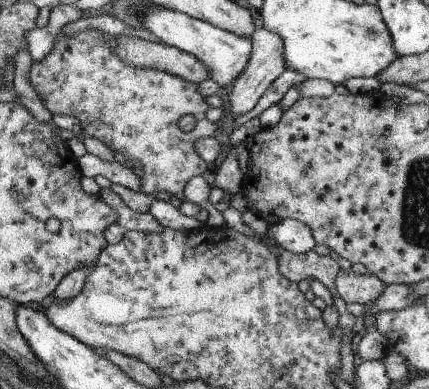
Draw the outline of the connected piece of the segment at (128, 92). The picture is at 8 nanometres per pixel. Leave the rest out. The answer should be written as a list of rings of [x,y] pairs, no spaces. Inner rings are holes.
[[[85,30],[73,34],[70,38],[66,38],[60,31],[59,36],[56,39],[56,43],[54,43],[51,51],[44,57],[44,60],[41,63],[32,62],[29,72],[30,85],[40,96],[40,100],[44,99],[44,105],[46,106],[45,108],[50,112],[50,114],[63,113],[74,116],[78,119],[78,127],[81,128],[81,131],[85,135],[102,141],[102,143],[105,144],[110,150],[120,153],[120,155],[124,156],[124,159],[128,164],[136,159],[136,162],[139,162],[139,165],[142,166],[142,178],[139,179],[140,188],[138,192],[145,195],[169,193],[170,196],[174,196],[182,202],[184,200],[183,190],[186,183],[192,177],[203,175],[206,170],[206,163],[193,151],[193,144],[197,140],[201,141],[202,139],[213,137],[214,130],[216,129],[216,125],[206,121],[204,117],[204,113],[208,109],[205,103],[205,98],[202,98],[198,93],[196,93],[196,83],[190,84],[189,82],[182,81],[182,79],[179,79],[178,77],[173,77],[154,69],[132,68],[124,64],[109,51],[109,45],[112,44],[111,39],[113,37],[114,36],[101,31]],[[184,115],[192,115],[194,121],[196,122],[194,123],[194,129],[188,133],[184,133],[184,131],[180,131],[180,129],[178,129],[178,120]]]

